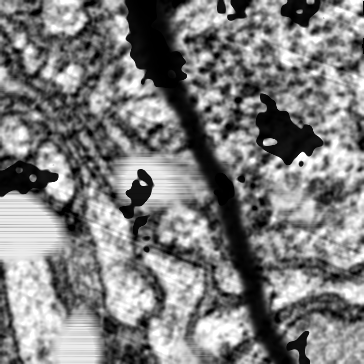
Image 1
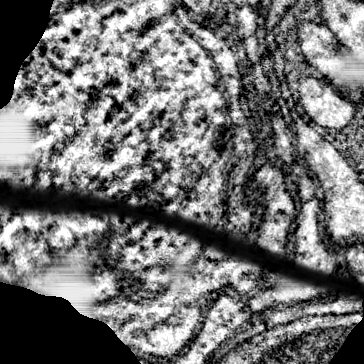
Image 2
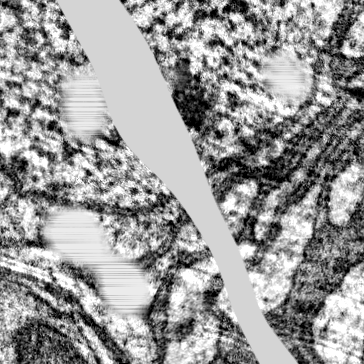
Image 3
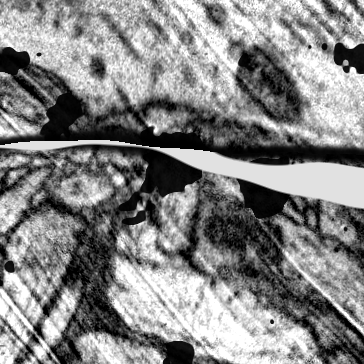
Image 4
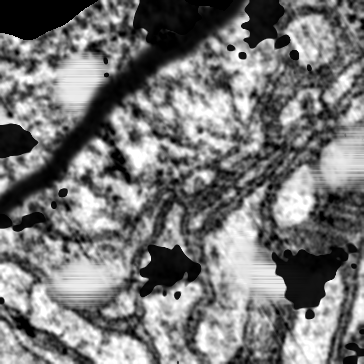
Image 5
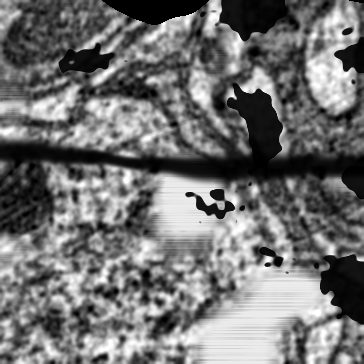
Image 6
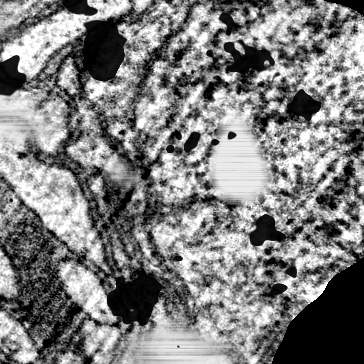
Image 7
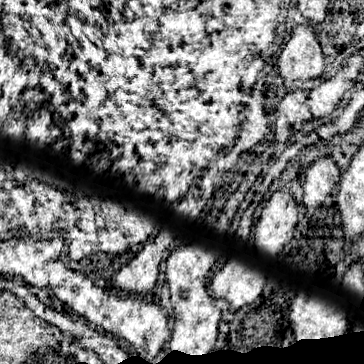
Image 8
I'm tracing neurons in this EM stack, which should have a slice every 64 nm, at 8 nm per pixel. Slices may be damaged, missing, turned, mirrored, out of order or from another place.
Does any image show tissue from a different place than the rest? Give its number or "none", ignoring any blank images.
4

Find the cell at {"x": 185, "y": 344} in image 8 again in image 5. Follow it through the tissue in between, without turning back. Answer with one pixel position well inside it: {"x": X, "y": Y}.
{"x": 164, "y": 313}

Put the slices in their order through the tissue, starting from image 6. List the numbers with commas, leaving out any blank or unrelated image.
6, 2, 3, 8, 1, 5, 7

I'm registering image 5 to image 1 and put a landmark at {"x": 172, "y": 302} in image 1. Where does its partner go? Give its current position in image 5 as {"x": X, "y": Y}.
{"x": 176, "y": 338}

